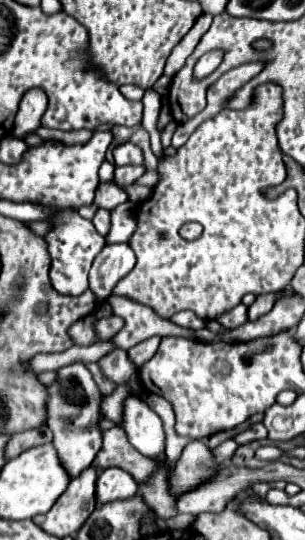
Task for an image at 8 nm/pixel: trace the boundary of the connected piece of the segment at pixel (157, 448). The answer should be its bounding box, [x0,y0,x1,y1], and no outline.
[124,398,166,458]

